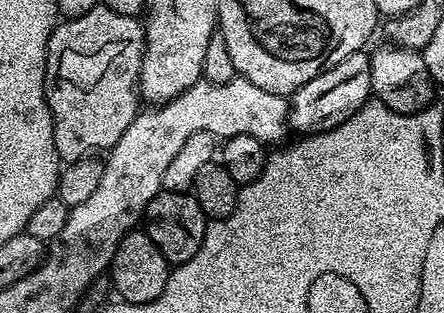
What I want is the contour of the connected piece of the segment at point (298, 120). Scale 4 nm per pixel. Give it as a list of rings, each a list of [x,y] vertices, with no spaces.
[[[364,50],[351,53],[351,57],[343,57],[339,65],[319,73],[319,77],[307,81],[307,85],[293,92],[289,99],[289,122],[292,130],[301,131],[297,133],[308,137],[335,129],[369,102],[372,90],[369,55]]]

